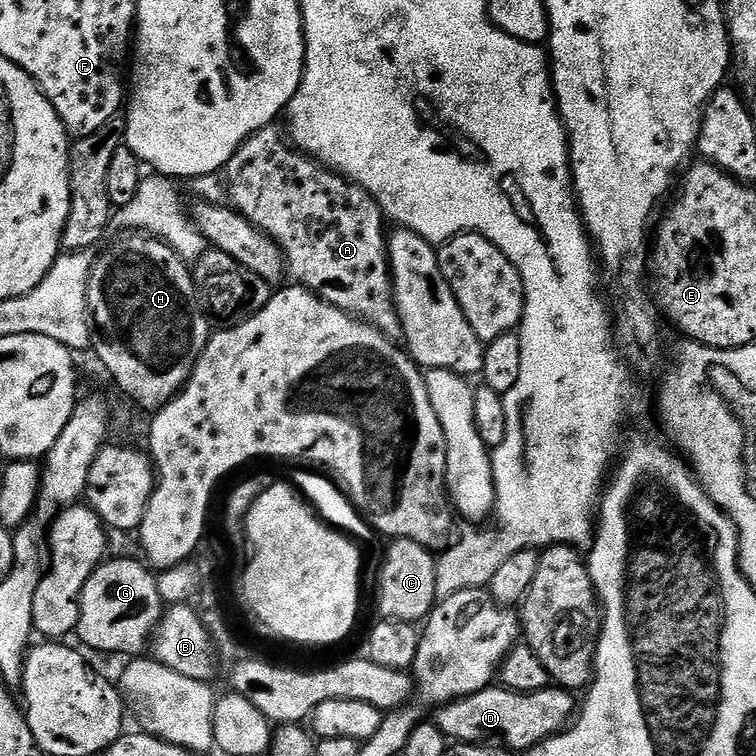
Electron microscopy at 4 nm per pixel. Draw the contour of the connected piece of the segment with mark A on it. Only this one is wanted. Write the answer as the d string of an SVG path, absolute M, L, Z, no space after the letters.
M269 126L258 130L230 158L226 169L226 175L228 175L228 184L226 180L227 203L235 208L240 215L245 216L257 230L264 233L264 235L279 248L281 257L286 265L287 275L289 277L293 276L293 278L296 279L293 281L295 281L299 287L310 289L315 296L322 298L330 306L334 306L338 310L342 310L351 316L355 316L357 320L363 320L365 324L371 324L372 327L378 329L382 335L389 338L399 337L401 335L400 315L396 309L396 299L392 293L392 272L388 268L388 243L386 241L386 231L384 232L386 217L384 213L380 211L378 202L369 192L362 190L362 186L358 186L345 176L339 176L338 173L331 172L329 168L325 168L324 165L312 159L311 156L304 155L299 148L290 143L289 137L285 135L281 129L280 132L276 129L276 126Z

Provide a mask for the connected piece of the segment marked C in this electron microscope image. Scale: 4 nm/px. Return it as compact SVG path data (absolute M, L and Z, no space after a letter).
M393 539L384 556L384 565L380 568L380 593L376 604L380 607L380 616L385 620L401 620L407 624L416 624L428 619L432 609L438 603L436 594L436 561L431 548L422 546L413 540Z

